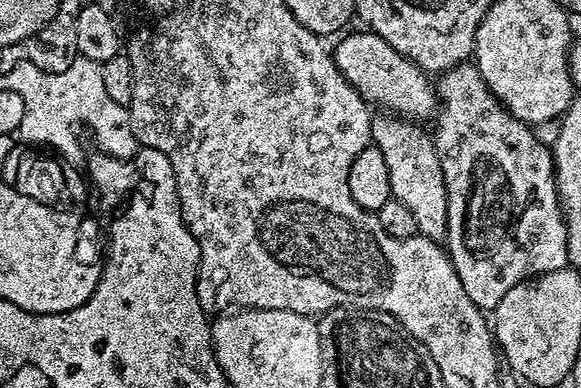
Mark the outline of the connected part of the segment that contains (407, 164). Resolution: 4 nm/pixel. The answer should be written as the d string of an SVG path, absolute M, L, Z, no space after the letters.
M392 113L377 114L371 119L371 143L387 160L393 198L403 201L414 215L417 234L444 240L447 233L447 185L443 181L443 165L439 165L439 153L432 134L428 130L425 132L421 128L424 126L414 120L402 119Z

